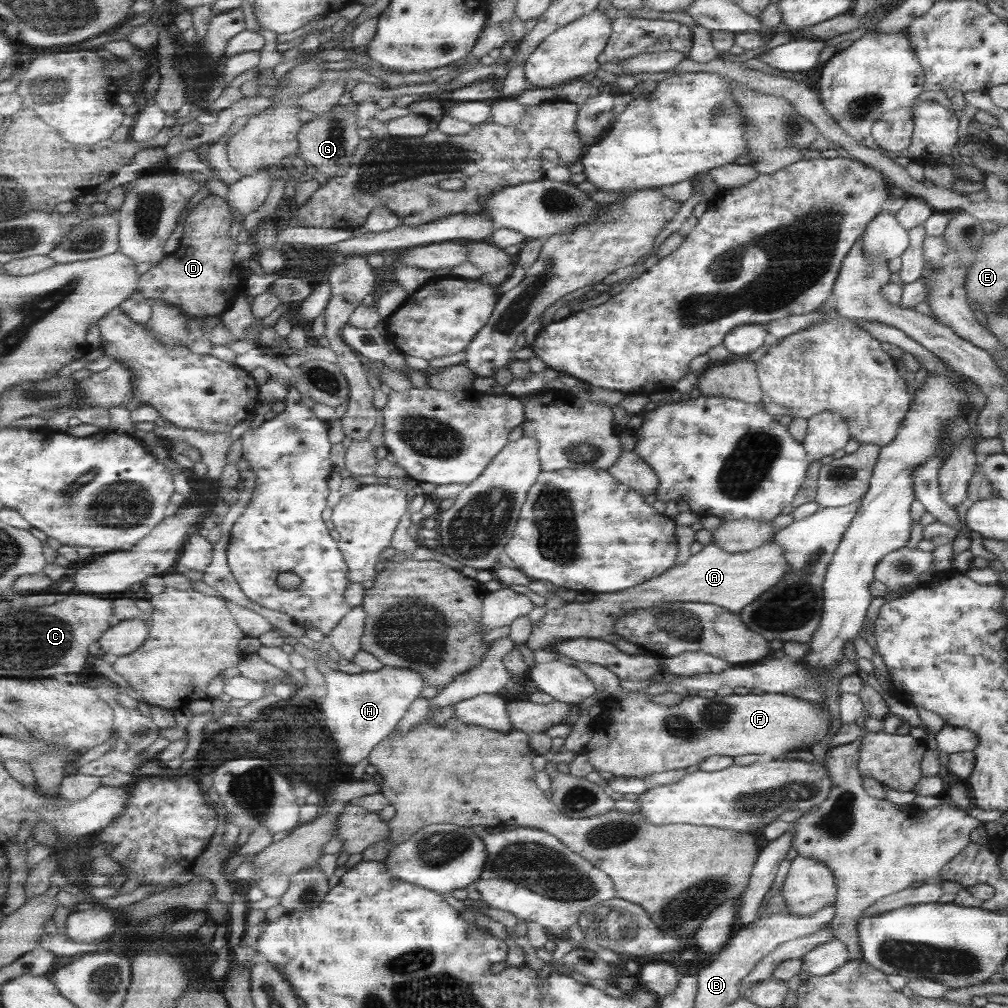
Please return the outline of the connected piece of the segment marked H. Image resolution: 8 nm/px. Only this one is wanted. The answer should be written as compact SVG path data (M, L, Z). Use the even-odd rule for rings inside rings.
M383 667L376 672L360 674L345 674L345 672L327 668L324 676L328 691L325 698L319 700L320 708L326 718L326 726L340 750L343 762L346 762L351 768L355 764L359 764L361 760L367 760L373 748L394 732L397 724L401 722L401 718L407 714L411 702L417 700L421 690L427 686L421 673L407 668Z

